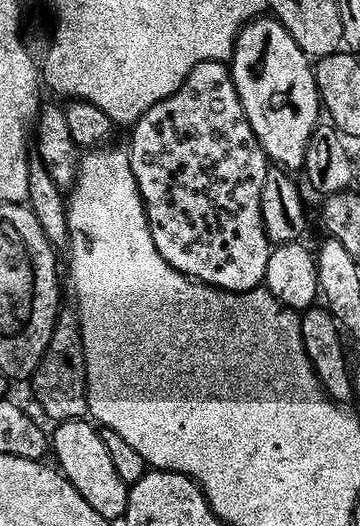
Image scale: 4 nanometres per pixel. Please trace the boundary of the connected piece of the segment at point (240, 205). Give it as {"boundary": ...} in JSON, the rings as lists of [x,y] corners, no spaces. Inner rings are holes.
{"boundary":[[[219,60],[198,62],[190,70],[184,84],[178,90],[174,90],[174,94],[162,98],[162,102],[150,106],[150,110],[146,110],[146,114],[142,114],[136,121],[131,132],[132,141],[126,144],[128,161],[144,203],[144,213],[148,216],[150,238],[154,238],[154,246],[158,254],[162,254],[162,258],[166,258],[166,262],[170,262],[170,266],[181,272],[183,276],[190,276],[193,280],[199,280],[201,284],[209,284],[212,288],[221,288],[223,292],[248,292],[252,288],[261,287],[264,283],[266,262],[270,251],[270,241],[262,222],[262,182],[266,182],[270,161],[262,150],[254,130],[250,130],[250,122],[238,98],[238,90],[234,90],[229,65]]]}

